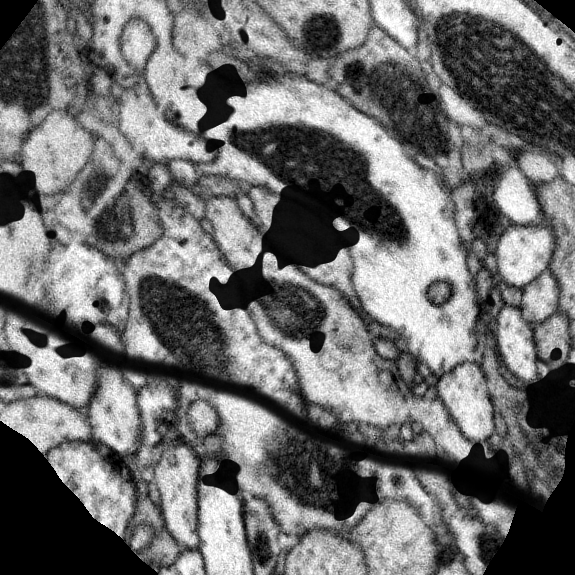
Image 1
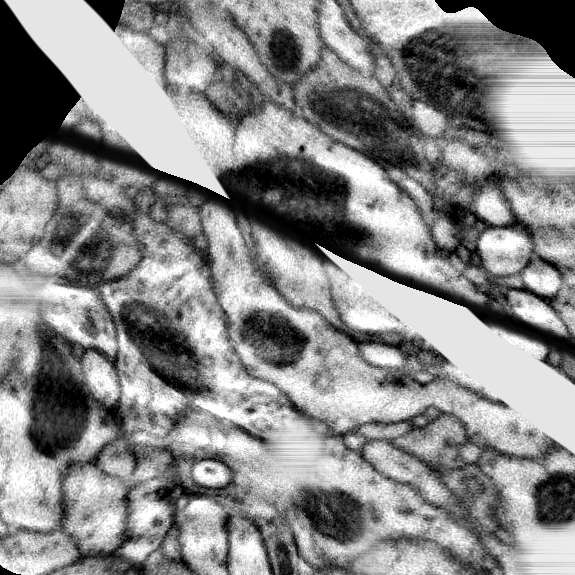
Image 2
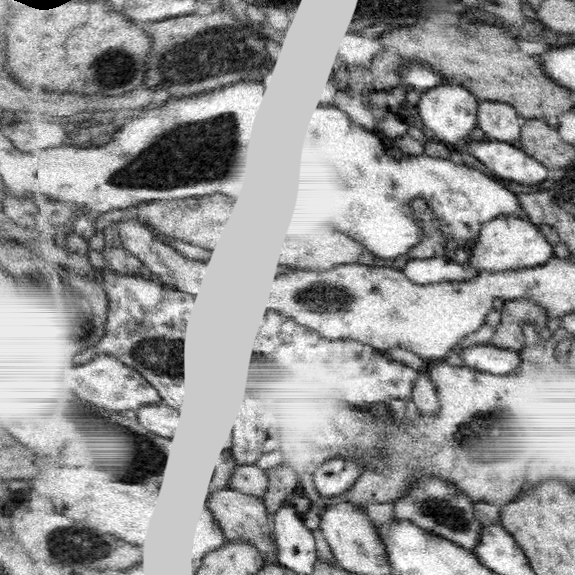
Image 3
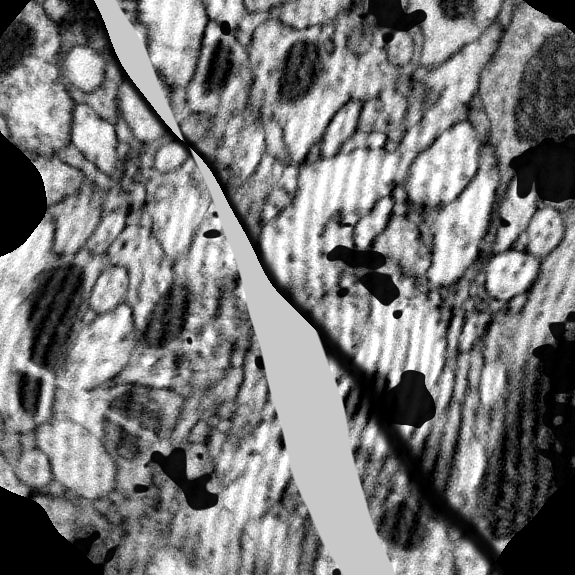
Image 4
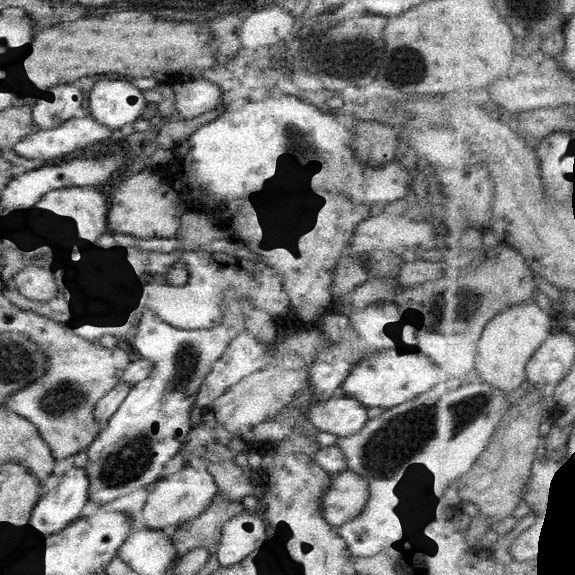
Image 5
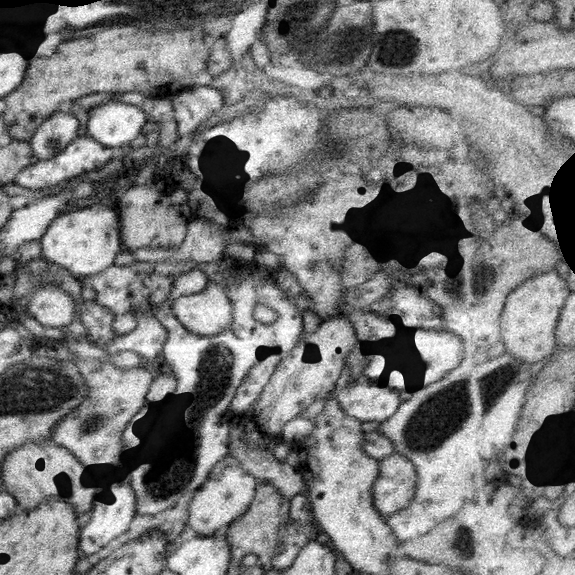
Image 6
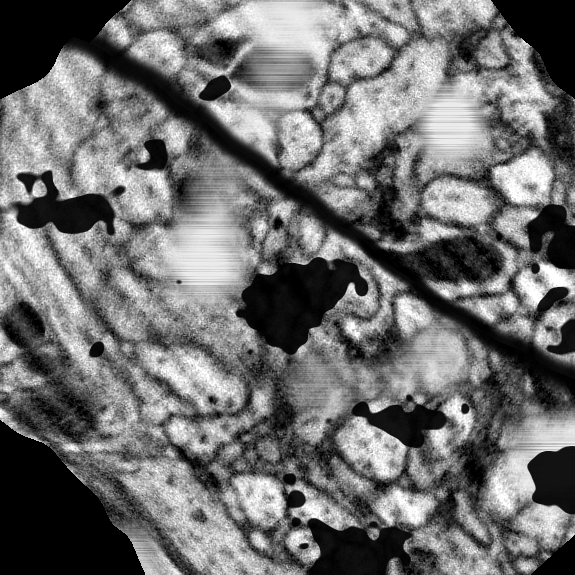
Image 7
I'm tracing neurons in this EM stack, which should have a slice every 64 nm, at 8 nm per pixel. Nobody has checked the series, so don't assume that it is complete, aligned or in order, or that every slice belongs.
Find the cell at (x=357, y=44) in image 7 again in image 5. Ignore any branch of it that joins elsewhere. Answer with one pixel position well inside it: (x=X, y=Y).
(x=345, y=494)

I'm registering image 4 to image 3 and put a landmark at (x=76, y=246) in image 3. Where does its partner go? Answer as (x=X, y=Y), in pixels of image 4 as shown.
(x=194, y=433)

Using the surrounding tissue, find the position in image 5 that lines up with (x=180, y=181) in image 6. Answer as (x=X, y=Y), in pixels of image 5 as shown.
(x=177, y=171)

